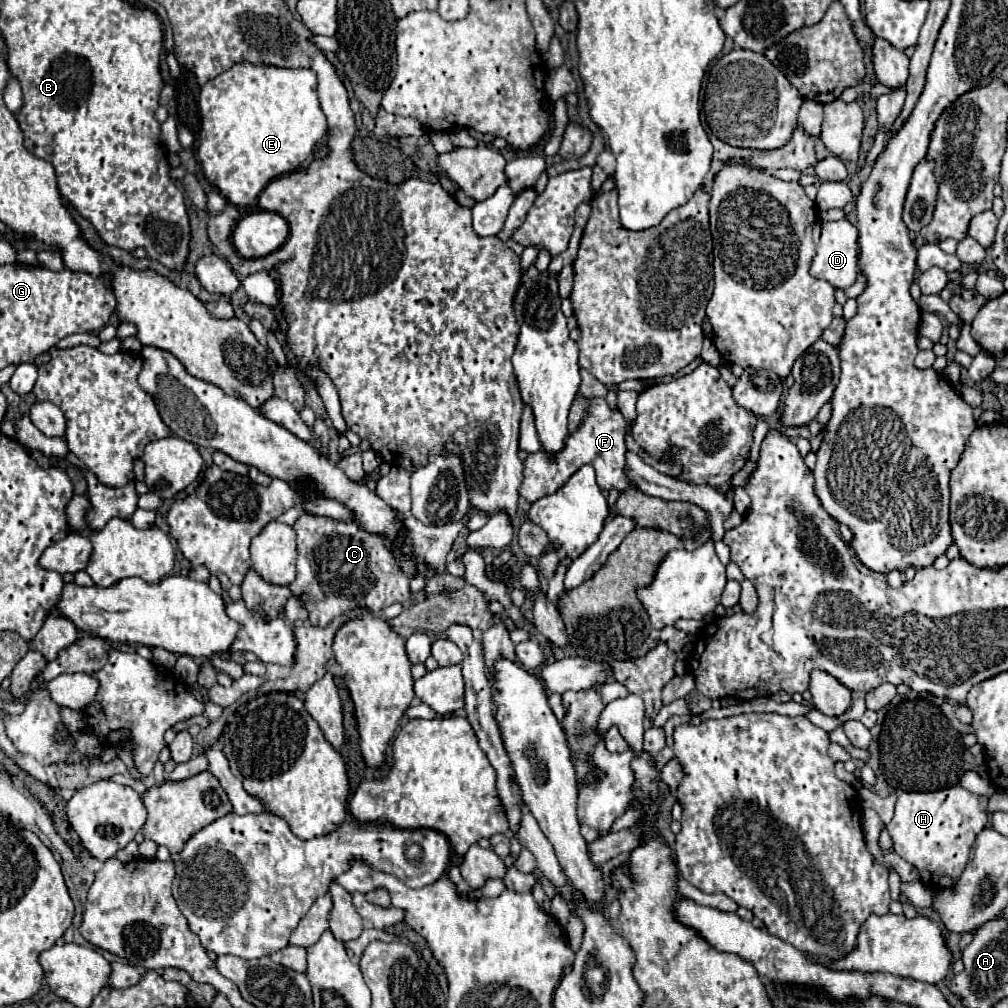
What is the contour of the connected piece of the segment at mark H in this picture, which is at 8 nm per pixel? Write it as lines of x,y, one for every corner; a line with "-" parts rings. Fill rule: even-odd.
956,785
932,793
902,791
896,801
896,813
886,829
892,837
894,853
918,869
920,881
928,889
940,891
952,889
956,885
968,863
970,847
986,823
988,799
972,795
964,787

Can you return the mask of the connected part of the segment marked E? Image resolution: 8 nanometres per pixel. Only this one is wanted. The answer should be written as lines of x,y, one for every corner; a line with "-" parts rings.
240,63
216,79
210,79
200,91
198,105
202,115
202,131
196,155
204,175
212,185
218,187
220,195
226,197
228,203
242,211
242,217
232,231
232,243
238,255
244,259
266,257
288,237
288,223
280,215
260,211
256,207
258,195
272,179
298,169
312,153
314,145
326,135
326,117
316,95
316,73
312,69
280,69

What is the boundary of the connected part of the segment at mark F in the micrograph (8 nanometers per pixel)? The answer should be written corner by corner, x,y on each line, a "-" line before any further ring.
604,397
590,399
588,411
586,411
582,423
578,425
578,429
574,433
568,435
566,447
564,447
564,451
560,451
560,455
556,455
556,459
550,461
548,455
544,455
542,451
528,455
528,459
524,461
524,479
522,479
522,487
520,487
520,497
534,503
534,501
542,499
544,495
556,493
582,465
594,467
600,489
606,489
606,491
632,489
634,485
626,475
626,451
628,451
626,435
632,433
632,427
634,427
634,421
626,421
624,415
618,409
612,409

